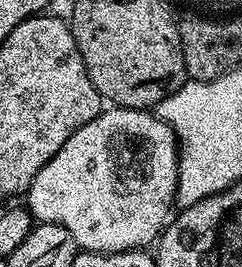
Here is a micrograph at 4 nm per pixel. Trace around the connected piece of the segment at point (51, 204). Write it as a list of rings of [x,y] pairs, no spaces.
[[[112,105],[101,110],[100,115],[94,117],[94,121],[86,121],[86,125],[82,125],[82,129],[78,129],[78,133],[74,133],[74,137],[70,137],[66,141],[66,145],[62,145],[62,149],[58,149],[58,153],[54,153],[54,157],[50,157],[50,161],[46,161],[46,165],[42,165],[42,169],[38,169],[34,181],[26,192],[26,206],[36,223],[62,225],[68,230],[70,237],[74,237],[77,248],[85,251],[134,251],[144,249],[157,242],[158,236],[163,232],[170,216],[173,214],[172,207],[174,208],[176,203],[179,160],[178,140],[176,133],[170,129],[170,125],[166,125],[151,110],[139,111],[138,109]]]

